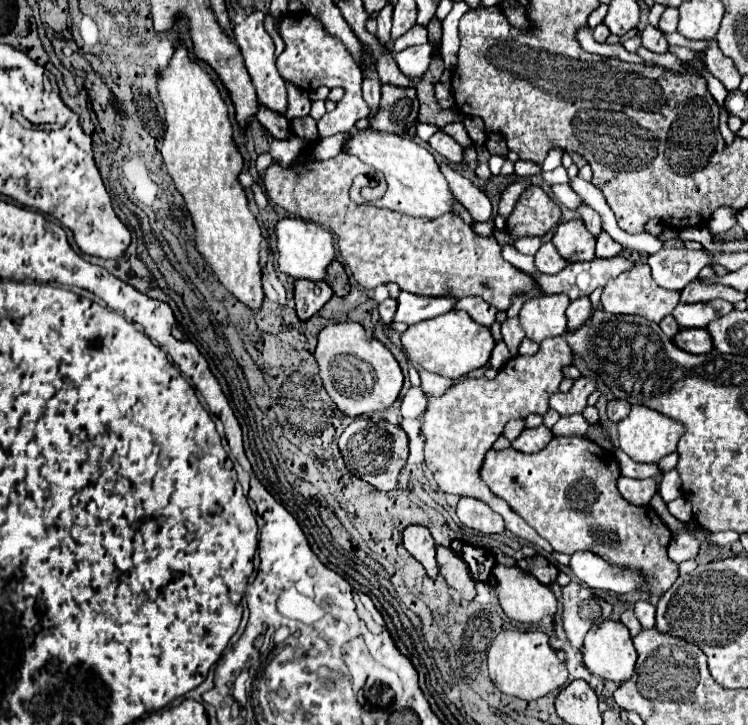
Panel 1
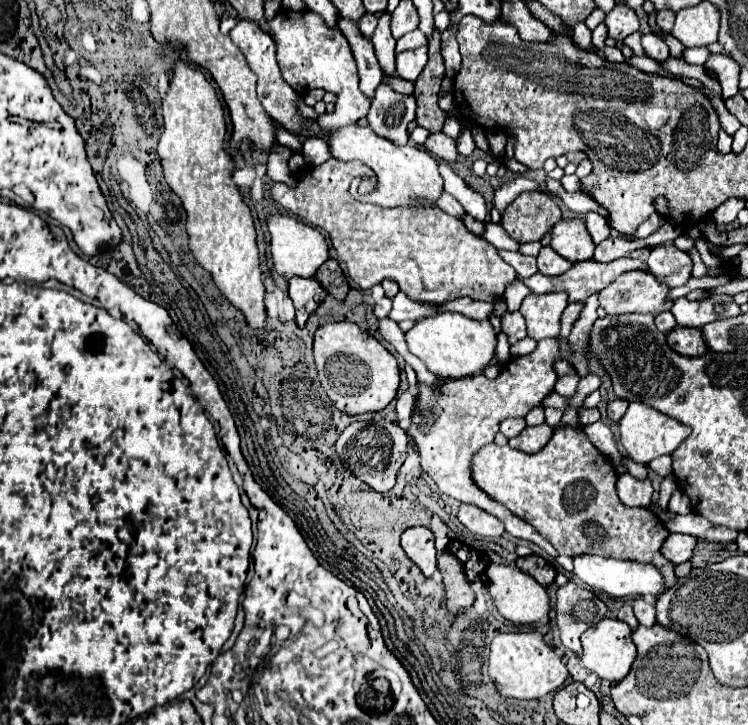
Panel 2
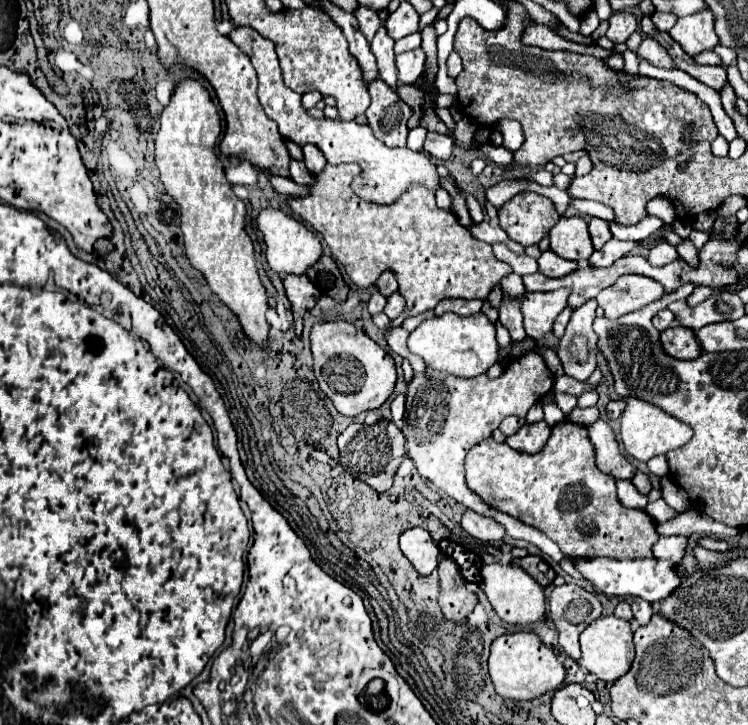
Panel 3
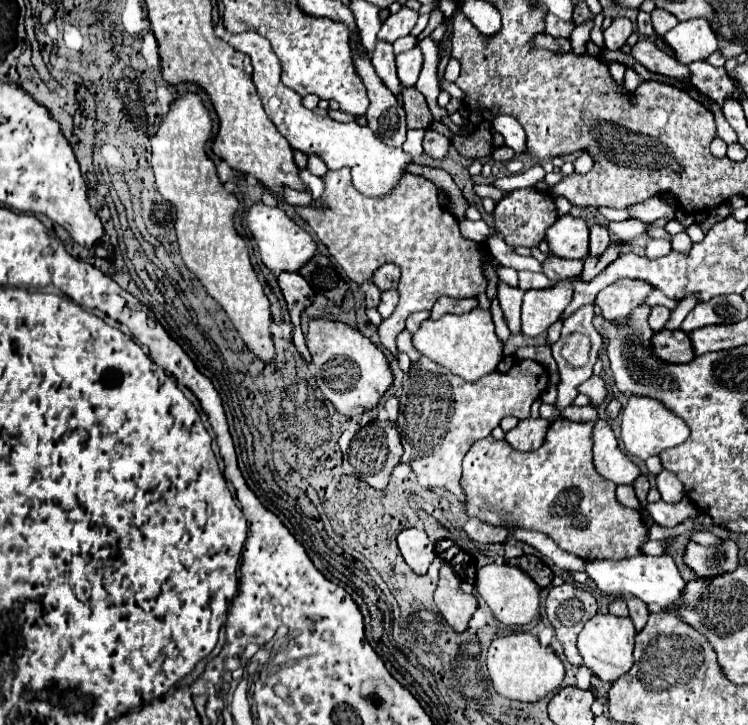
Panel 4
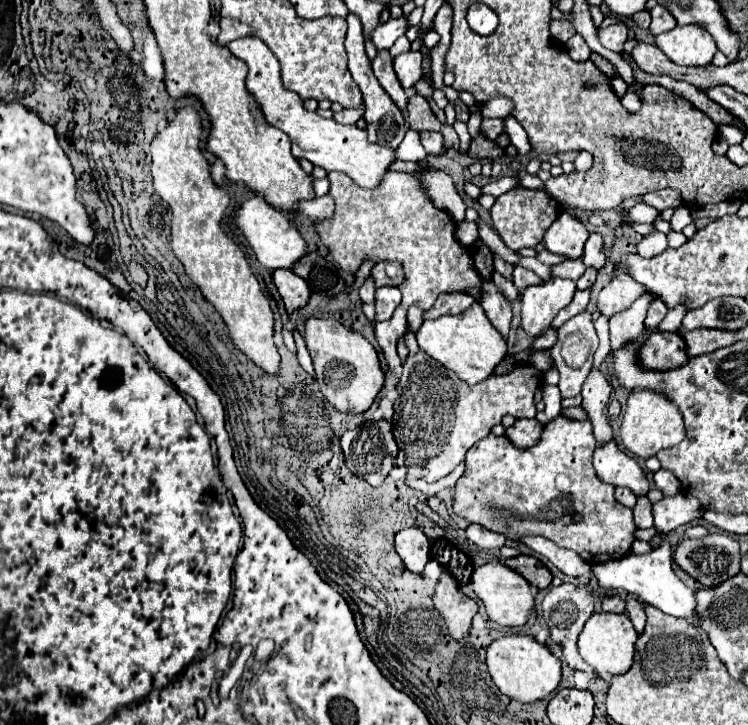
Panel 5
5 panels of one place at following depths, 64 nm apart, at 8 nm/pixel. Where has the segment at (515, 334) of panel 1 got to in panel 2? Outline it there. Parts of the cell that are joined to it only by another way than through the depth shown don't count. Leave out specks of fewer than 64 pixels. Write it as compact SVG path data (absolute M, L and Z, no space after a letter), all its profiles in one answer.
M516 310L516 312L504 312L504 316L500 318L502 320L502 330L508 334L508 340L510 344L526 338L526 326L524 326L524 318L522 314Z

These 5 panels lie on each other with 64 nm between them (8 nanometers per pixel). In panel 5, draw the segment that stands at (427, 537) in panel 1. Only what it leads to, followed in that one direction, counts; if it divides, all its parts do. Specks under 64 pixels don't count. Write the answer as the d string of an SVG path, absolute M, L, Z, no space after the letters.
M404 528L396 534L396 552L410 572L420 574L430 560L430 540L420 528Z

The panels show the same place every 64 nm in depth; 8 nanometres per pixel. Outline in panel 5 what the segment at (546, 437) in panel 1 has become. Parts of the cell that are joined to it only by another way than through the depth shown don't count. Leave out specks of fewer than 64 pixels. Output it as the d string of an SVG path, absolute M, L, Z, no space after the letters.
M516 420L510 428L506 428L506 436L518 448L530 448L540 440L542 426L538 420Z

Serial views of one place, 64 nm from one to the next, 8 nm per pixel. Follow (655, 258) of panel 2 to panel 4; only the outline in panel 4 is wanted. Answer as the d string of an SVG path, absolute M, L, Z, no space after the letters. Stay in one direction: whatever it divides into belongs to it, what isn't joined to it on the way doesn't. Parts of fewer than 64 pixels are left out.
M654 238L646 244L644 252L646 252L646 258L658 258L658 256L666 256L668 252L672 250L670 242L666 238Z

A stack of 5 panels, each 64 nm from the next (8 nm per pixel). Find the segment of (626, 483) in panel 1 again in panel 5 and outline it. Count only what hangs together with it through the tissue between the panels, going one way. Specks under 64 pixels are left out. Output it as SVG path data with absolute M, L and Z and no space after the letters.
M616 488L616 500L620 502L620 504L624 504L624 506L628 506L628 508L634 508L634 504L636 504L636 496L632 494L632 490L628 490L628 488Z

